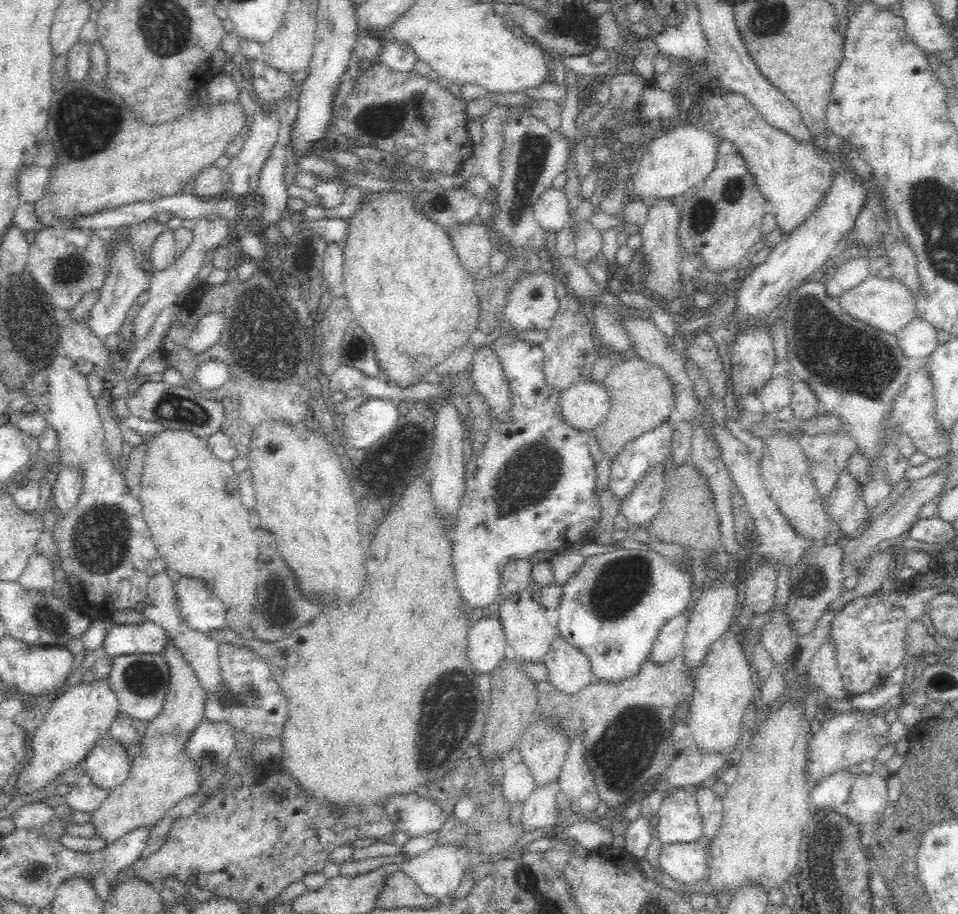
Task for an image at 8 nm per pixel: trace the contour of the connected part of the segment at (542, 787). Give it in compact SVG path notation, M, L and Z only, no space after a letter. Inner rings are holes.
M558 775L544 784L538 784L530 797L523 803L521 823L537 835L537 829L550 824L558 824L557 819L560 807L557 805L557 794L562 792Z

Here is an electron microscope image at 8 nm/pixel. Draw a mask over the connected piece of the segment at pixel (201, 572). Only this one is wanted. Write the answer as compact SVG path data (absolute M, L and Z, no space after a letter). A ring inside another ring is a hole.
M166 428L147 436L140 446L145 456L142 477L136 496L141 504L142 518L156 550L164 557L167 566L182 576L199 576L222 597L226 606L232 607L248 628L248 610L254 600L256 588L256 560L258 540L248 524L248 510L240 502L238 477L230 465L222 464L212 452L206 439L181 428Z

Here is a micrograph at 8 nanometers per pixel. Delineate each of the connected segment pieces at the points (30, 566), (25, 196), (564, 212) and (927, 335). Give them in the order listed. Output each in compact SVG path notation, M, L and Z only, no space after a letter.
M35 550L26 558L26 566L19 576L19 583L28 589L46 589L54 584L53 564L43 552Z
M35 163L22 168L17 179L17 190L21 203L35 204L42 199L47 192L49 172L48 168L43 168Z
M550 186L537 199L533 217L537 224L546 232L558 232L566 226L569 215L568 196L564 188Z
M917 317L902 326L895 335L901 351L908 358L924 358L939 345L937 332L932 324Z

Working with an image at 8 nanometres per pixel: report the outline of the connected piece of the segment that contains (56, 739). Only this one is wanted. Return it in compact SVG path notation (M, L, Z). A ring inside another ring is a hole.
M110 676L93 682L82 681L65 688L63 694L54 699L46 720L31 738L31 761L20 777L22 792L34 792L44 787L58 772L82 761L92 744L108 734L121 713L116 691L111 686Z

